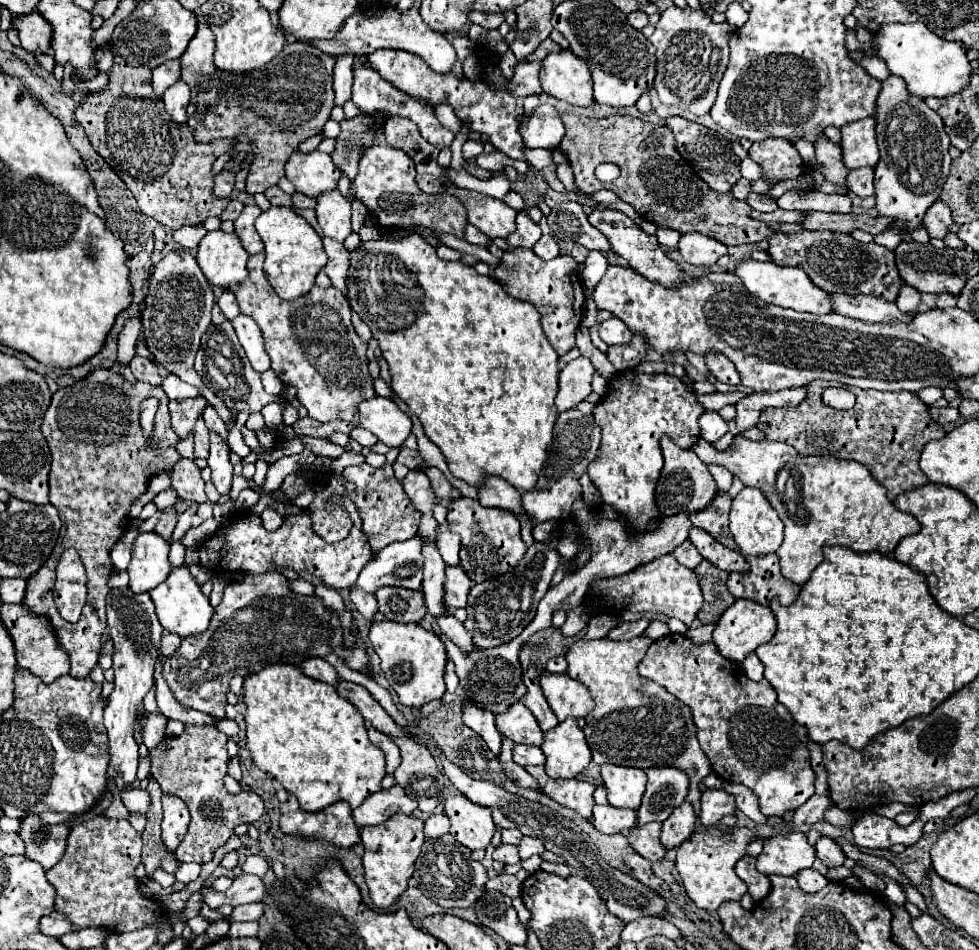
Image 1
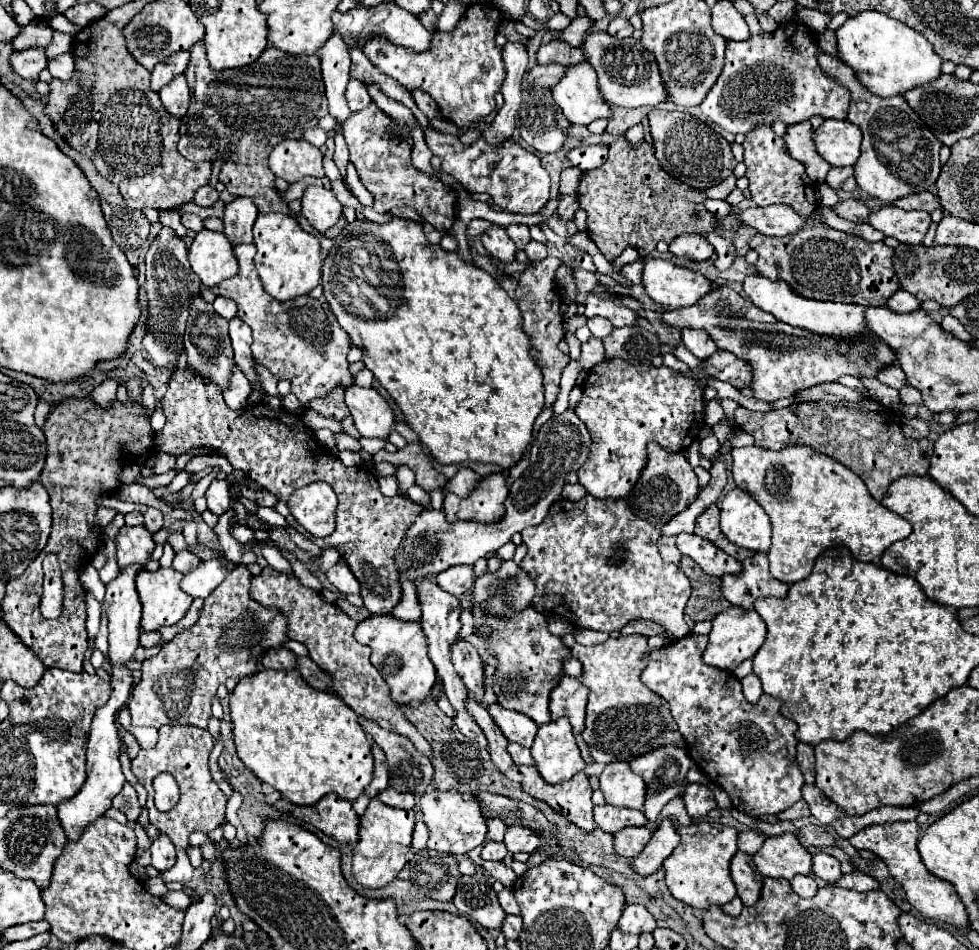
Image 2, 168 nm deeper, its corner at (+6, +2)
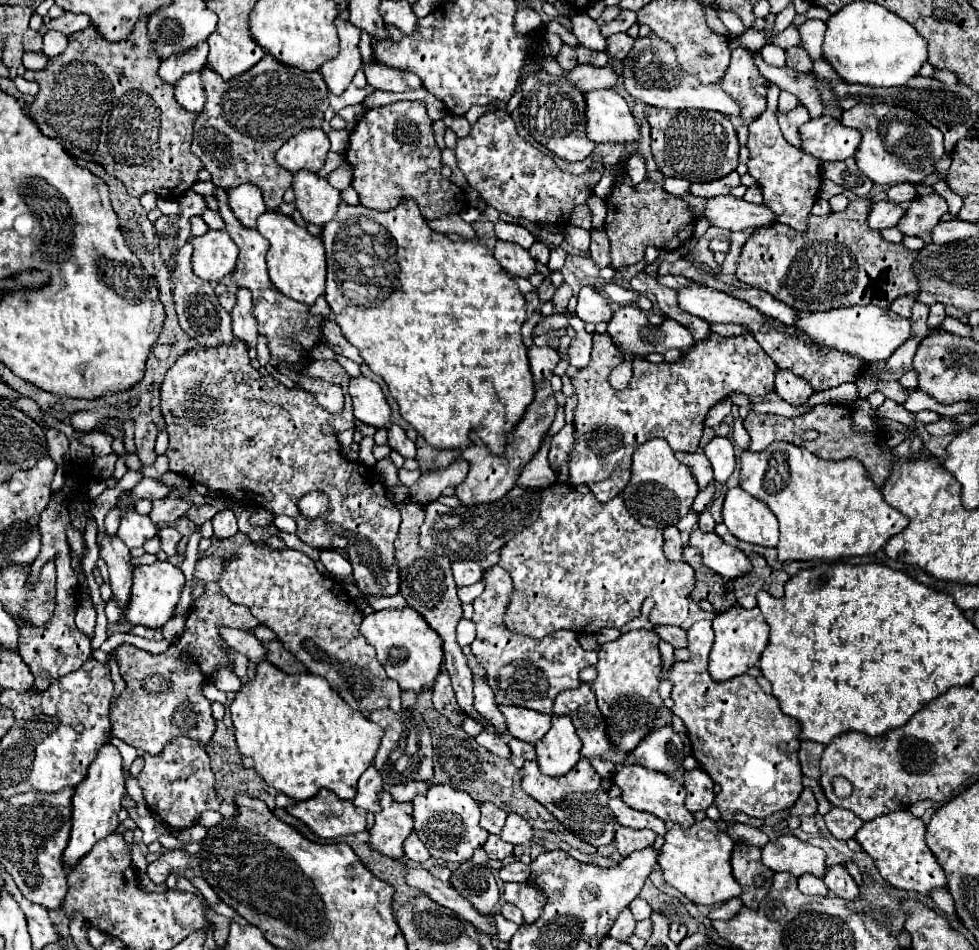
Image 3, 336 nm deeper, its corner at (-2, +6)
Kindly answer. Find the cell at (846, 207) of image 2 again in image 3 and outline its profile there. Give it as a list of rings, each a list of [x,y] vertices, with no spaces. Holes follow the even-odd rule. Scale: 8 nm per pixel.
[[[874,202],[872,210],[870,210],[870,216],[868,216],[868,224],[874,230],[894,228],[904,214],[906,214],[906,210],[900,204],[894,204],[894,202]]]

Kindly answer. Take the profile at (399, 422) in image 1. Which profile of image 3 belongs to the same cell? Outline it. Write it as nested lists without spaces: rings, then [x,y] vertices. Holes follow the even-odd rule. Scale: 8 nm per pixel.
[[[366,376],[350,378],[348,394],[352,398],[354,416],[360,422],[376,426],[376,428],[384,428],[390,422],[390,406],[386,402],[378,382],[374,382]]]

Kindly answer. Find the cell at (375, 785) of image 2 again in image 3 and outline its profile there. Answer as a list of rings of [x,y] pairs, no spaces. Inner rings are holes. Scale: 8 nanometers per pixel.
[[[370,766],[358,780],[358,792],[356,792],[354,804],[372,814],[380,812],[380,802],[378,802],[380,790],[382,790],[382,778],[378,776],[378,770]]]

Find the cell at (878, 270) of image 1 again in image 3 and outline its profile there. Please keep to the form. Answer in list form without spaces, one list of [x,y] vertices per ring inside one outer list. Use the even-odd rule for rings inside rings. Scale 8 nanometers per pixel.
[[[856,198],[852,200],[846,210],[832,212],[826,216],[810,216],[808,218],[808,232],[800,234],[784,224],[774,224],[768,228],[754,230],[746,240],[742,254],[738,258],[736,278],[752,288],[764,290],[776,300],[784,302],[794,310],[806,312],[828,312],[842,306],[866,306],[874,304],[878,308],[888,308],[900,296],[916,296],[920,292],[920,284],[916,274],[912,272],[912,264],[918,258],[916,252],[904,248],[902,244],[890,244],[882,238],[878,230],[870,230],[868,214],[872,208],[872,200]]]

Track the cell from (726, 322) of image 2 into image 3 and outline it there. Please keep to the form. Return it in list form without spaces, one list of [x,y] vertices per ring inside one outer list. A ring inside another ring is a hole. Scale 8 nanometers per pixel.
[[[776,372],[776,392],[782,400],[786,400],[792,406],[806,404],[812,396],[810,386],[802,384],[798,376],[790,376],[790,372]]]

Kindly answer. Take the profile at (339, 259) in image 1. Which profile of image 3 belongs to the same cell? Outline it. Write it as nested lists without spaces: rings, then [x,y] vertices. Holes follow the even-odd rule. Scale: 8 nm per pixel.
[[[264,56],[250,72],[238,80],[222,80],[210,68],[202,70],[206,88],[206,106],[194,124],[192,152],[210,172],[212,182],[224,190],[232,190],[244,182],[262,188],[264,202],[270,210],[282,204],[286,188],[292,184],[292,174],[276,164],[276,150],[294,134],[310,126],[320,126],[328,108],[328,88],[320,72],[302,72],[276,64]]]

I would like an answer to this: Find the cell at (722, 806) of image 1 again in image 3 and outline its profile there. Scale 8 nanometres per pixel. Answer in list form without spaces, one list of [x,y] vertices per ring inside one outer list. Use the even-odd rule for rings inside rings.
[[[700,768],[688,770],[684,774],[684,788],[686,788],[686,808],[690,812],[706,810],[714,802],[714,782],[706,772]]]

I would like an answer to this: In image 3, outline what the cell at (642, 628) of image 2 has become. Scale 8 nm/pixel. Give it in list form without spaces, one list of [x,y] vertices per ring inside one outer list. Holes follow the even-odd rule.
[[[662,626],[662,628],[656,628],[654,630],[662,640],[670,642],[674,648],[686,648],[688,646],[688,640],[686,640],[686,632],[678,626]]]

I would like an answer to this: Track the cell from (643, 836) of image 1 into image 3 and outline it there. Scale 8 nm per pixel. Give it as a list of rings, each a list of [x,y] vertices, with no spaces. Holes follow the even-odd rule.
[[[616,826],[616,848],[622,856],[630,856],[636,850],[642,850],[646,846],[652,846],[654,832],[650,830],[634,830],[626,826]]]

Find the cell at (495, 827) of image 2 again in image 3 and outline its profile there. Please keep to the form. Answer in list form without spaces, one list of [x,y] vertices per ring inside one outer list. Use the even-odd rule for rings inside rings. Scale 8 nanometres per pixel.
[[[482,802],[480,804],[480,812],[482,812],[482,818],[480,818],[480,826],[486,828],[490,834],[500,834],[502,832],[502,826],[506,822],[506,812],[490,802]]]

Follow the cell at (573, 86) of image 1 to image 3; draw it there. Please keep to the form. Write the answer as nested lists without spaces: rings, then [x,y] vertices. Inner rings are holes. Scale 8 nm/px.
[[[614,90],[586,94],[588,138],[596,144],[634,144],[640,140],[636,124],[626,100]]]

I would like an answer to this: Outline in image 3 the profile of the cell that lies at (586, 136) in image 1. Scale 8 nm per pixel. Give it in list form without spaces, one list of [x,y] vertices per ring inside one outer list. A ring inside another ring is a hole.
[[[618,176],[612,194],[606,198],[608,216],[604,230],[610,238],[610,258],[612,268],[626,268],[644,258],[644,250],[654,246],[658,250],[678,250],[692,238],[694,216],[688,210],[688,204],[676,196],[664,192],[662,186],[644,180],[636,190],[630,186],[630,176]]]

